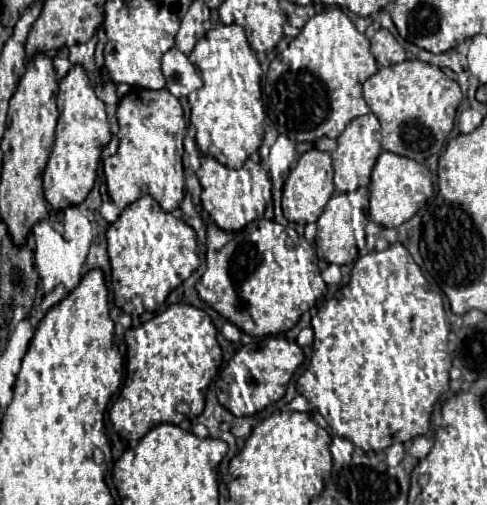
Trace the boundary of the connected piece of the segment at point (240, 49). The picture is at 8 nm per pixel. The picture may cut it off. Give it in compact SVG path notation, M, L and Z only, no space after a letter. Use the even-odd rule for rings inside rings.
M221 25L211 29L191 51L189 61L201 71L203 87L192 92L187 98L191 107L190 125L195 127L197 147L205 157L213 157L229 169L241 169L243 163L263 143L263 121L265 111L261 103L261 65L247 43L245 31L239 25Z

